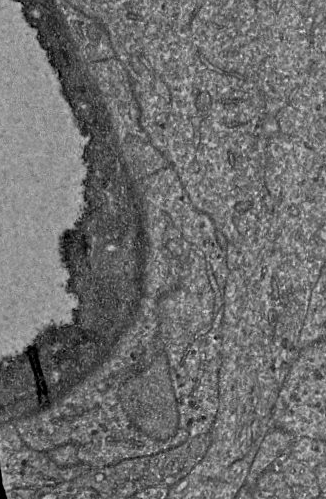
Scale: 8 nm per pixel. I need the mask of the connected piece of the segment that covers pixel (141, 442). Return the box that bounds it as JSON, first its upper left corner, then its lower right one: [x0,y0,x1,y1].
[16,165,229,469]

